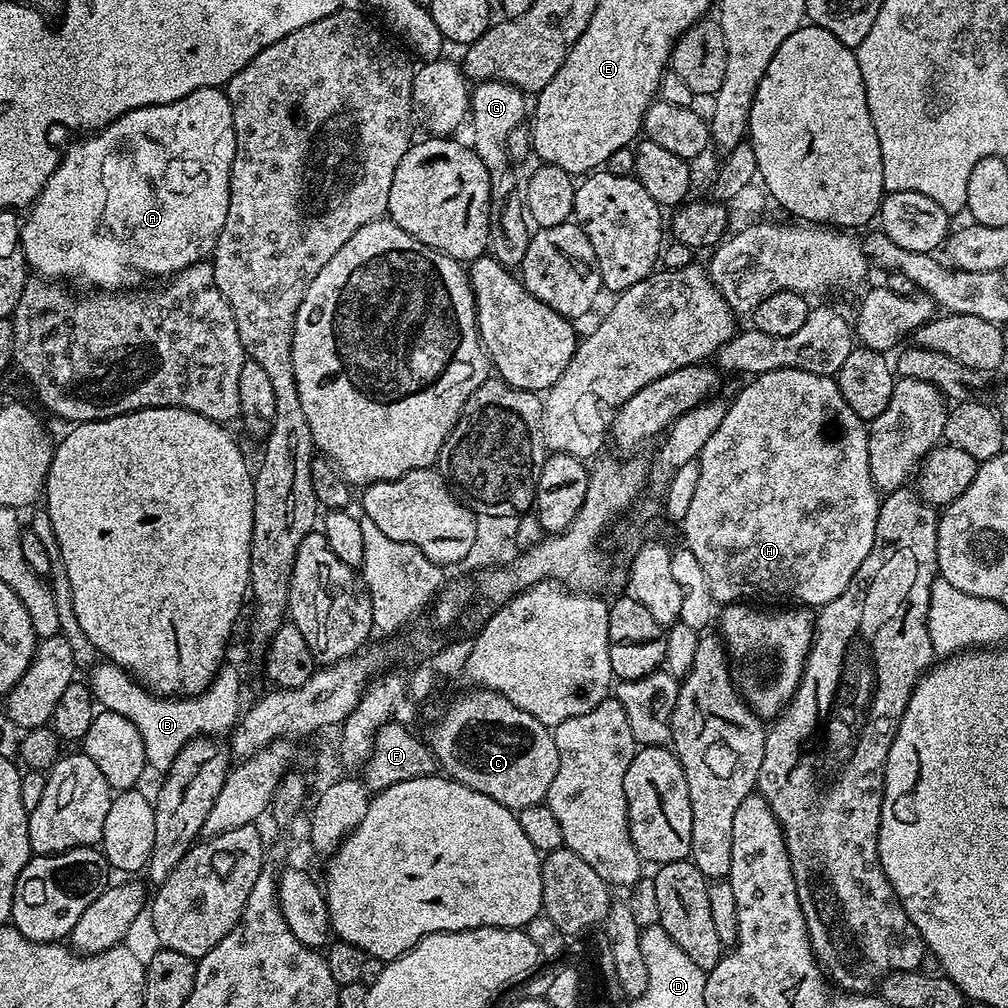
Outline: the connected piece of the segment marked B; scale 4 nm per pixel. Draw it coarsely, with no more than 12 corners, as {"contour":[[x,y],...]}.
{"contour":[[116,664],[92,672],[96,703],[128,718],[149,769],[231,729],[240,676],[221,667],[199,696],[149,692]]}

